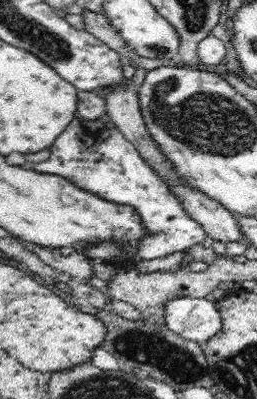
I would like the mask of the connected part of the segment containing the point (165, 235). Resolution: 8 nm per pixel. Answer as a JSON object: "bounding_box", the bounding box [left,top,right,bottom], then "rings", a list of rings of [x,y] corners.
{"bounding_box":[37,118,208,260],"rings":[[[78,118],[59,135],[55,147],[51,147],[51,157],[37,163],[39,173],[61,175],[75,186],[89,191],[97,197],[115,204],[131,206],[143,224],[143,237],[132,247],[128,241],[101,239],[95,243],[85,243],[83,253],[89,260],[112,260],[123,252],[133,250],[133,258],[139,260],[163,259],[172,253],[187,252],[193,245],[202,244],[208,233],[183,209],[181,200],[165,180],[151,167],[133,145],[117,128],[104,127],[100,131],[87,131]]]}

